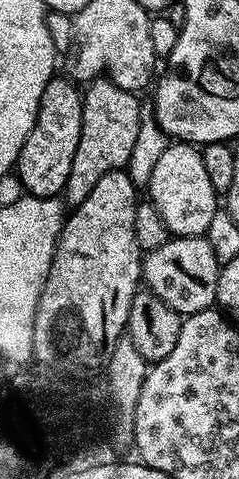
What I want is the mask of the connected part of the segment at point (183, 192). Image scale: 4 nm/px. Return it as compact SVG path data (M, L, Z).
M190 143L167 144L164 155L152 167L148 199L160 211L167 230L176 237L201 237L209 231L212 217L220 210L220 197L215 193L201 152Z

